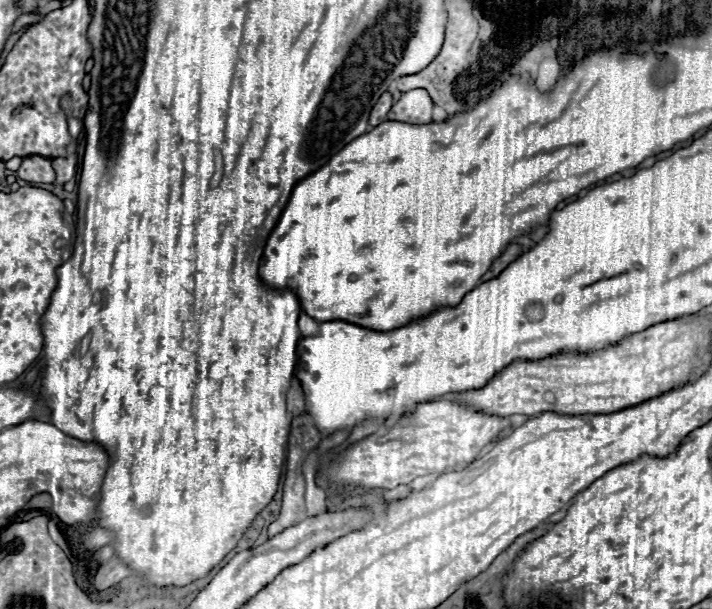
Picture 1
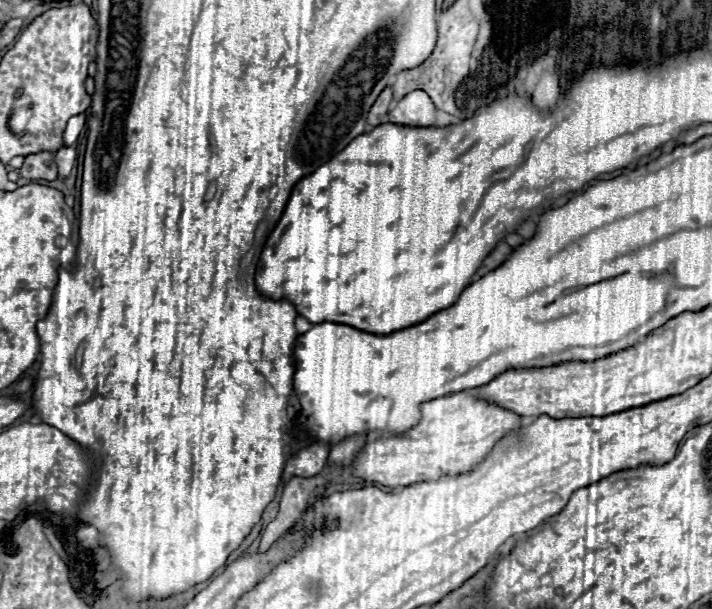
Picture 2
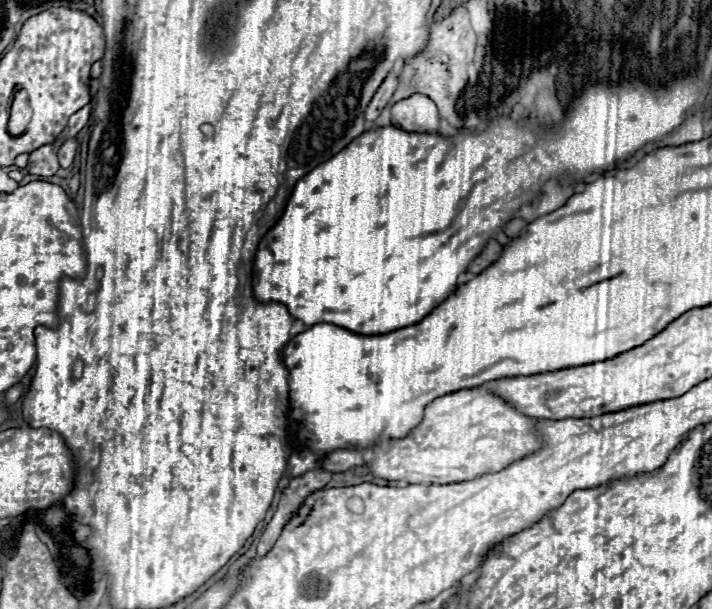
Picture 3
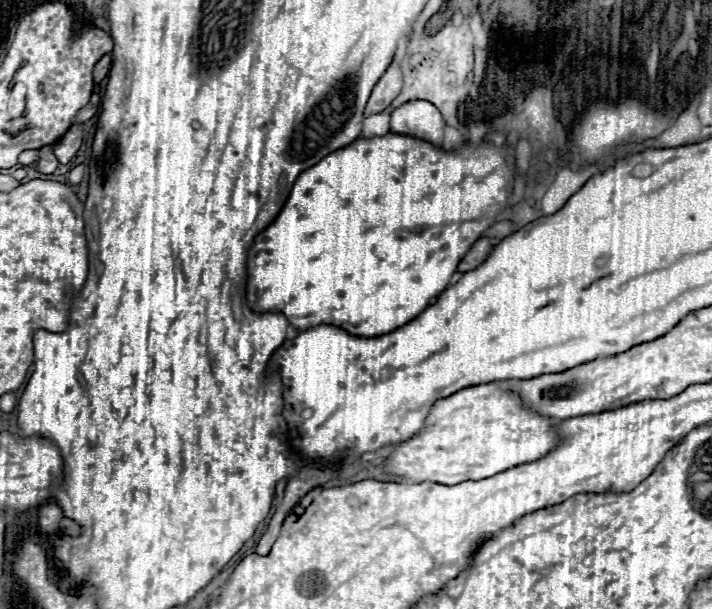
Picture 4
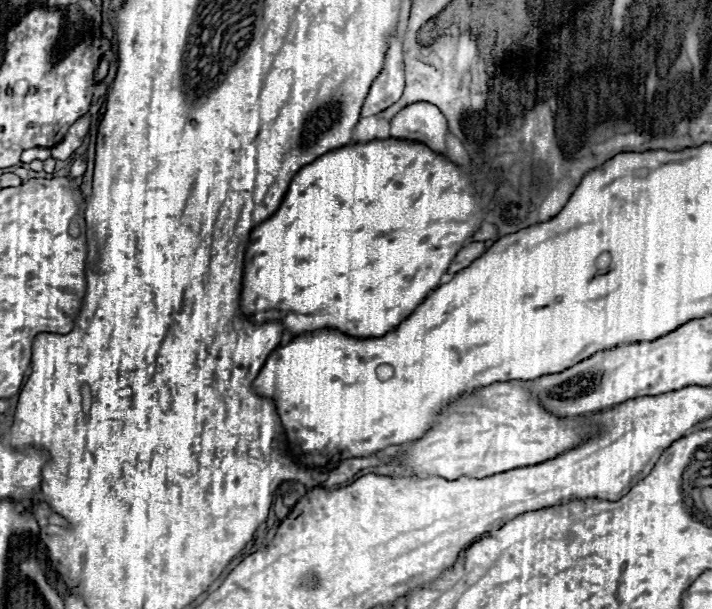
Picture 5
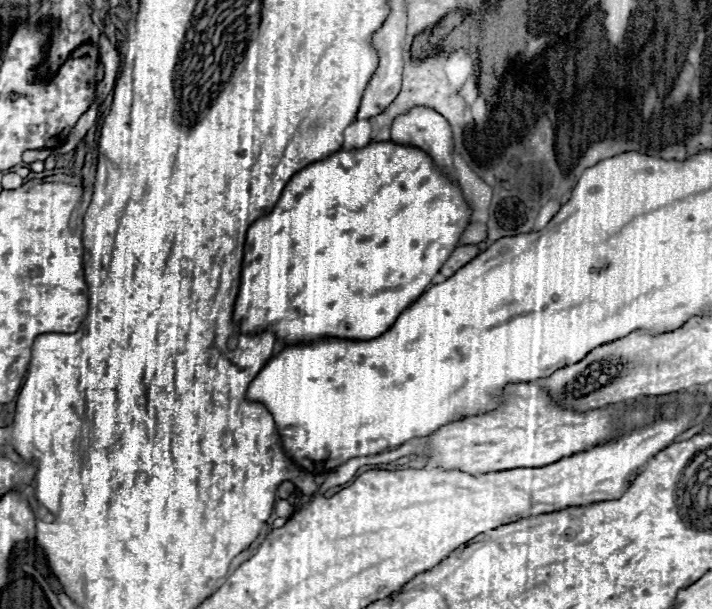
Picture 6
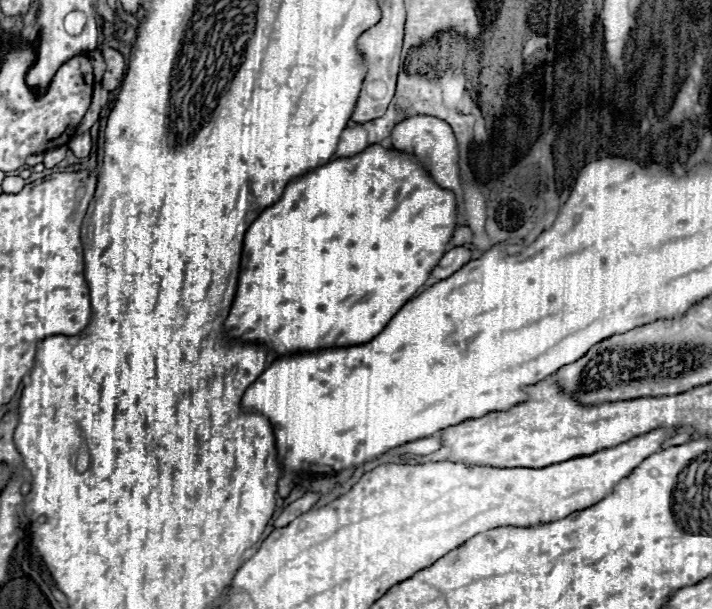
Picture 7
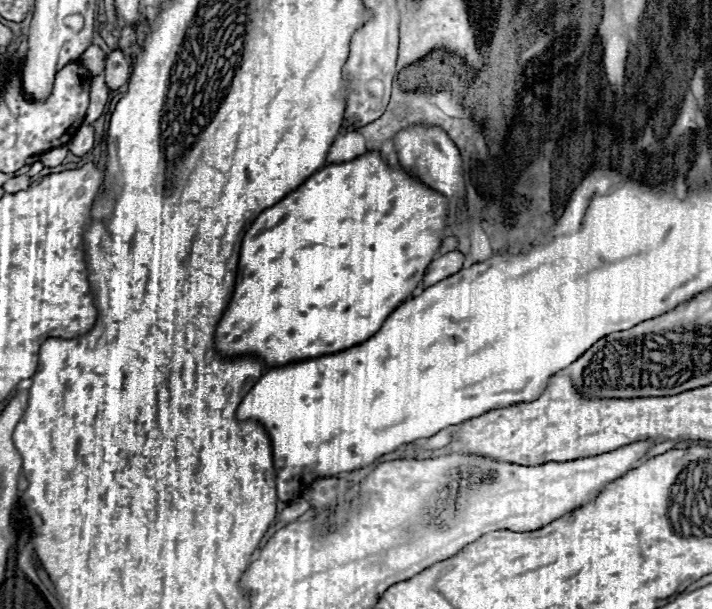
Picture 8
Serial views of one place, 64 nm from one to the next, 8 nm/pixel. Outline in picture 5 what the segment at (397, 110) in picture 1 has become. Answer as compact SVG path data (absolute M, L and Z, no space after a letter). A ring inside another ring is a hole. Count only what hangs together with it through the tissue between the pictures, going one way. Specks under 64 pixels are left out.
M414 102L402 108L390 122L394 138L418 140L428 148L446 154L448 124L442 112L430 102Z

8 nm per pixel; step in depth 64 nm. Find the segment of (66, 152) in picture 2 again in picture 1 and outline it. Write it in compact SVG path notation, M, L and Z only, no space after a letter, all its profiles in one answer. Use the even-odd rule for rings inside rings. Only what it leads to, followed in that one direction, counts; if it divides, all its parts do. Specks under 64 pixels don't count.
M74 156L54 158L54 160L52 160L52 168L54 168L54 172L56 172L54 184L64 186L64 184L66 184L68 180L72 180L74 174L76 174L76 158L74 158Z

